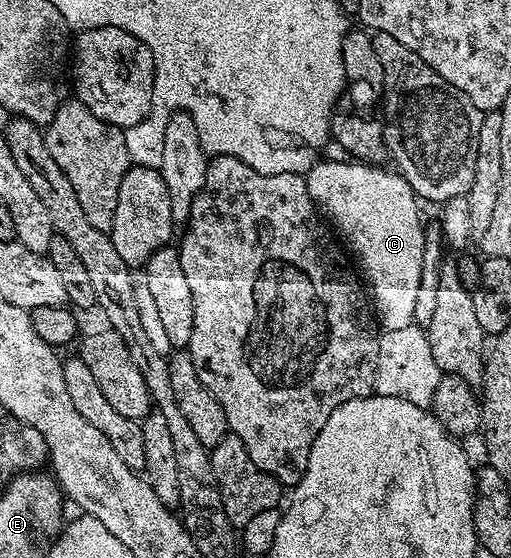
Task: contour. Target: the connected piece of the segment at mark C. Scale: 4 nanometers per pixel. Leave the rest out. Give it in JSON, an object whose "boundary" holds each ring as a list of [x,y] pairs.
{"boundary":[[[319,160],[312,165],[310,170],[306,171],[305,177],[312,202],[322,211],[333,230],[333,225],[335,225],[334,233],[342,239],[345,246],[345,241],[347,241],[346,249],[348,251],[351,249],[355,253],[355,258],[359,261],[360,268],[363,269],[361,278],[369,291],[373,313],[378,325],[386,331],[405,328],[414,323],[413,307],[417,301],[417,288],[421,285],[425,222],[419,219],[418,204],[420,203],[417,201],[416,194],[411,190],[410,184],[404,180],[402,174],[394,169],[382,170],[383,168],[379,164],[364,164],[358,160]]]}

